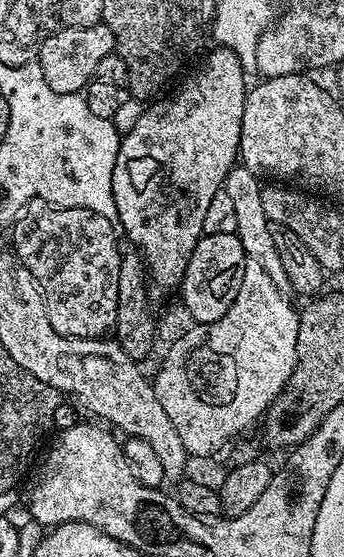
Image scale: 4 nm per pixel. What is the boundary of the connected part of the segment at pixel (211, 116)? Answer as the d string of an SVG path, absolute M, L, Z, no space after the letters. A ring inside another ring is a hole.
M224 48L216 52L218 54L207 55L201 70L195 71L170 98L162 97L146 105L135 128L122 137L119 156L115 160L113 199L117 222L123 234L125 229L126 236L134 242L130 243L139 248L145 260L148 281L161 290L176 287L185 274L187 260L191 260L195 244L205 233L203 220L207 216L207 207L215 192L224 187L225 178L239 158L247 70L235 52Z

